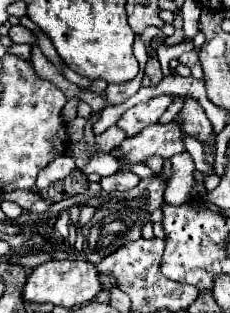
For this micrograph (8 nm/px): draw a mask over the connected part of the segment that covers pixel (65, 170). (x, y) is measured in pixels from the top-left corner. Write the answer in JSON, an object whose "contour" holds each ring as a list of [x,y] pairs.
{"contour":[[[58,156],[58,158],[54,158],[44,170],[40,170],[38,180],[36,180],[36,186],[42,190],[42,188],[54,184],[56,180],[66,178],[66,176],[68,176],[70,172],[74,172],[76,168],[78,168],[78,166],[76,166],[76,162],[74,162],[70,156]]]}

